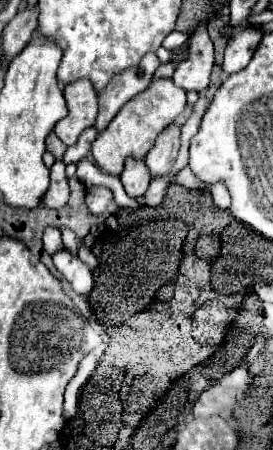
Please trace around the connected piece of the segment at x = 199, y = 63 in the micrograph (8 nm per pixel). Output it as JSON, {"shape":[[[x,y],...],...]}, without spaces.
{"shape":[[[200,23],[190,37],[188,59],[180,61],[172,81],[186,91],[202,91],[208,87],[214,67],[214,47],[206,31],[206,23]]]}

